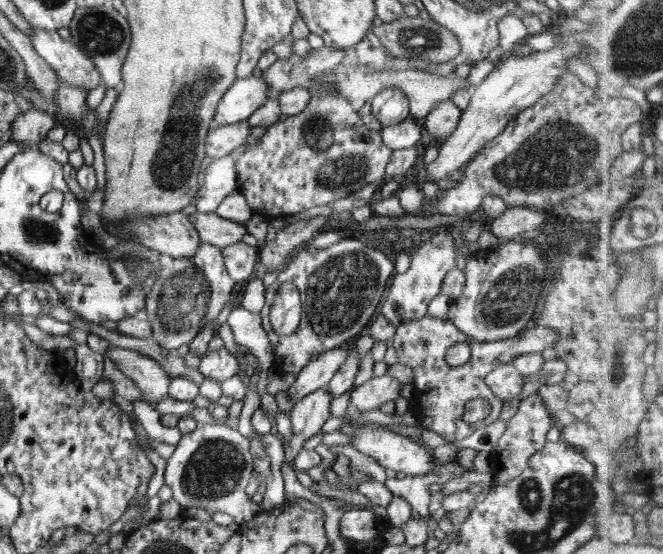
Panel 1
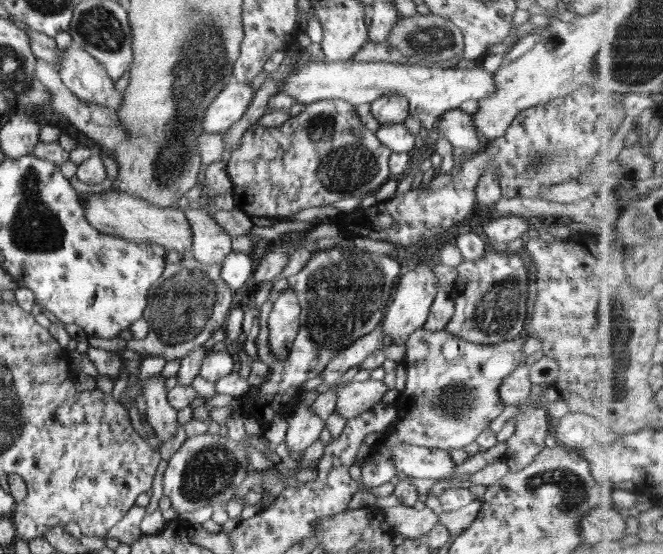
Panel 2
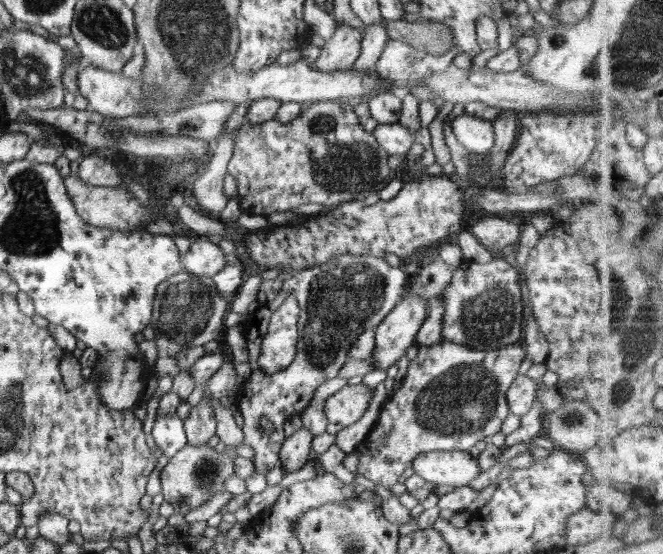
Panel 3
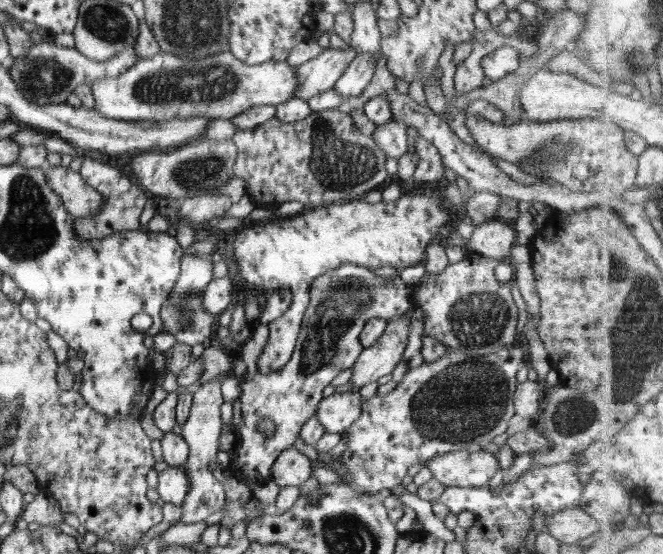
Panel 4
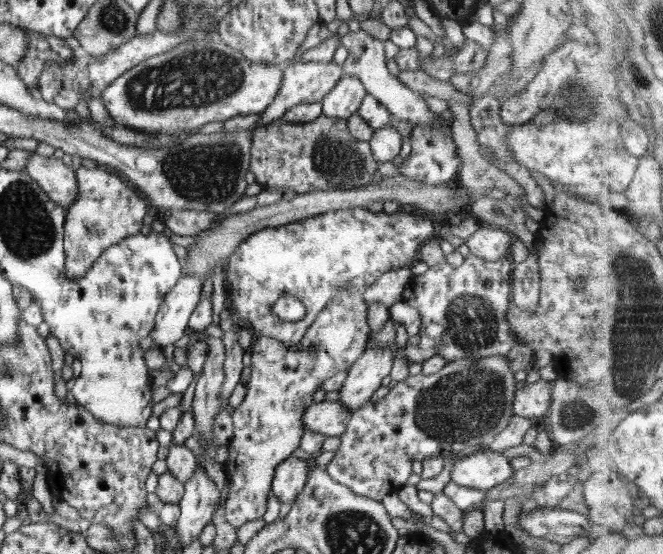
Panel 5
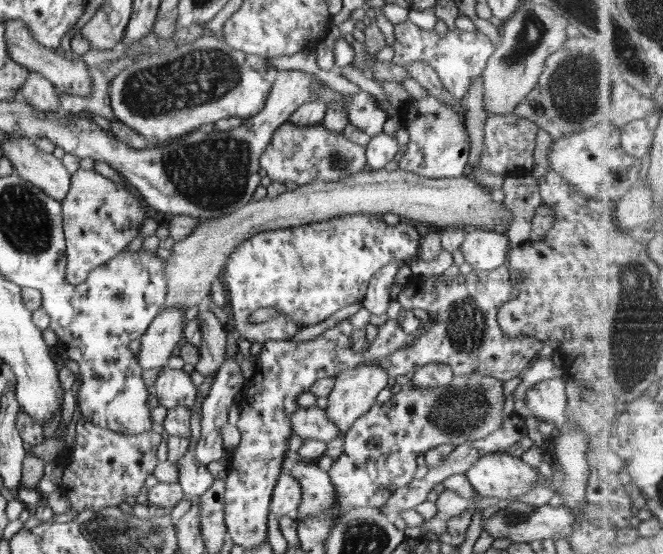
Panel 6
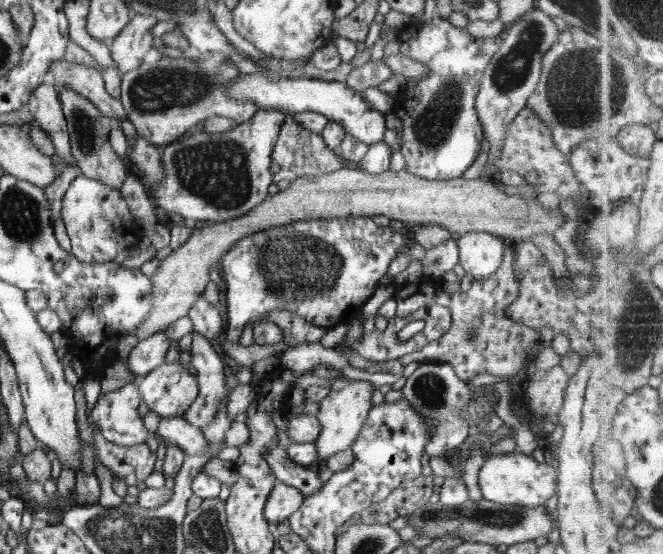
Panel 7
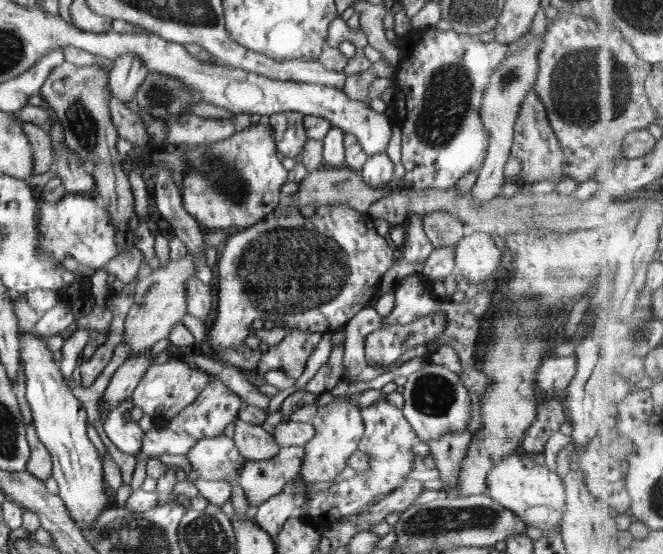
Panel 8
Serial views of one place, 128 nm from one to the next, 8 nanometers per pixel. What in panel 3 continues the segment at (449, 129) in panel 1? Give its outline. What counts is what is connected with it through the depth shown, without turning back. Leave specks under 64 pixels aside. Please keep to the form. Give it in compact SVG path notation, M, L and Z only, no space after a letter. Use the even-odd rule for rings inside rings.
M464 112L451 122L456 140L470 153L486 156L494 146L492 121L468 115Z

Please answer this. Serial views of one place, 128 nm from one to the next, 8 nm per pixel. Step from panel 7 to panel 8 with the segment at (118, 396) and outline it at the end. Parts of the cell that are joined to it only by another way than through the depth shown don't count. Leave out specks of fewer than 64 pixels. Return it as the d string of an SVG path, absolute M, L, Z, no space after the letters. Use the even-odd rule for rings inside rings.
M132 397L125 398L118 406L107 412L102 421L106 436L124 454L136 455L143 443L140 425L130 417L130 409L135 406Z

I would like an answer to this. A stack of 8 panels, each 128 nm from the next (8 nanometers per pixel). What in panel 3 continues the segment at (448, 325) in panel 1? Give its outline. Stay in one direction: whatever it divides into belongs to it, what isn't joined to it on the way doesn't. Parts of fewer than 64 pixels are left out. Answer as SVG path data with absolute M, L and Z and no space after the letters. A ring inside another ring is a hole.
M442 338L442 340L438 341L436 344L432 344L432 346L420 345L418 342L414 342L414 344L418 345L418 354L414 360L410 361L406 376L404 376L404 380L401 382L402 386L396 391L396 393L388 397L381 405L375 425L364 438L364 441L358 444L354 450L354 453L358 455L359 460L357 472L362 474L364 478L372 480L374 484L381 484L387 489L390 489L392 486L394 486L394 484L396 484L396 482L398 482L398 478L400 478L400 475L404 472L404 470L406 470L406 468L411 467L412 459L417 454L437 450L466 451L471 446L474 446L476 442L480 442L480 440L490 440L490 438L492 438L496 432L500 432L500 426L502 426L502 422L504 422L504 419L509 412L509 406L505 395L506 391L510 386L512 386L512 382L516 380L516 376L519 376L518 372L520 370L522 360L526 356L526 351L522 349L518 343L512 343L504 348L491 351L477 351L474 349L469 349L463 344L450 342L444 338Z

